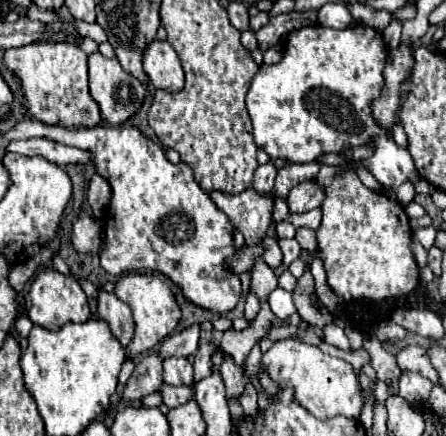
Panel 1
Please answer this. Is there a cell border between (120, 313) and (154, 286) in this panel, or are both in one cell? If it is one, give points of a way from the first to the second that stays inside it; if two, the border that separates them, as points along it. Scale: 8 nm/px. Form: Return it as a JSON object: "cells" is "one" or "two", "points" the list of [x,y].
{"cells":"two","points":[[114,293],[118,299],[121,299],[126,305],[130,306],[133,313],[135,323],[134,338],[128,347],[125,348]]}

